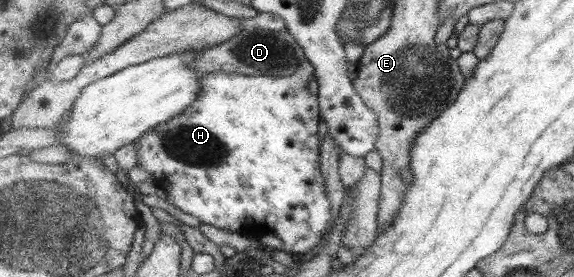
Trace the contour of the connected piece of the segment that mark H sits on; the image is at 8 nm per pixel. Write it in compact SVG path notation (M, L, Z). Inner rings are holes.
M305 59L301 67L297 67L295 71L287 74L249 76L227 71L203 74L201 86L205 86L205 89L201 91L201 97L193 103L192 108L187 109L185 113L173 118L173 120L145 133L142 141L139 142L140 168L150 172L152 178L163 186L170 204L189 215L194 215L201 220L202 224L211 224L219 229L237 231L241 234L260 235L261 233L273 232L284 242L282 249L285 249L286 252L297 257L311 252L317 247L317 243L321 243L327 237L327 233L331 232L329 228L333 221L331 198L329 198L326 188L326 177L322 172L321 164L323 144L321 138L319 138L322 118L321 96L313 94L311 89L311 79L315 74L316 66L309 59Z

